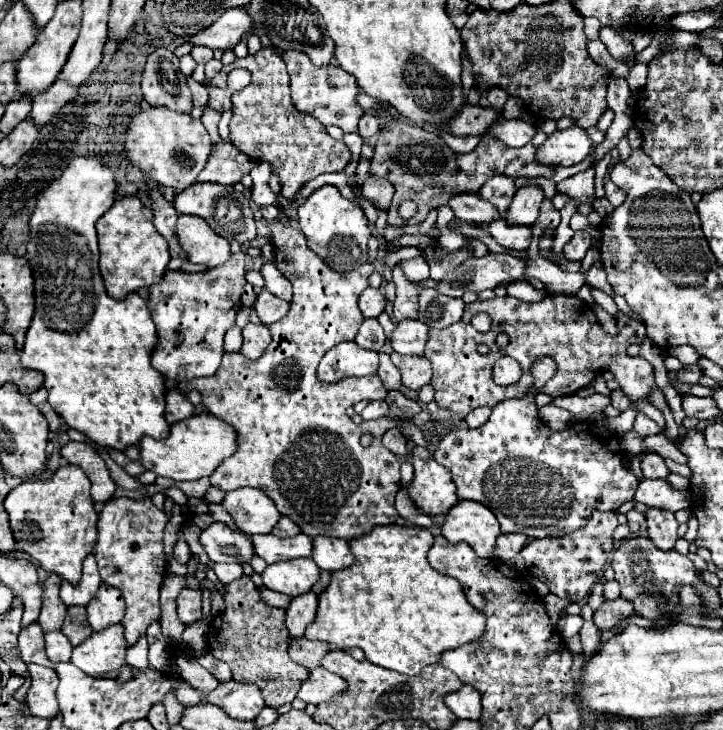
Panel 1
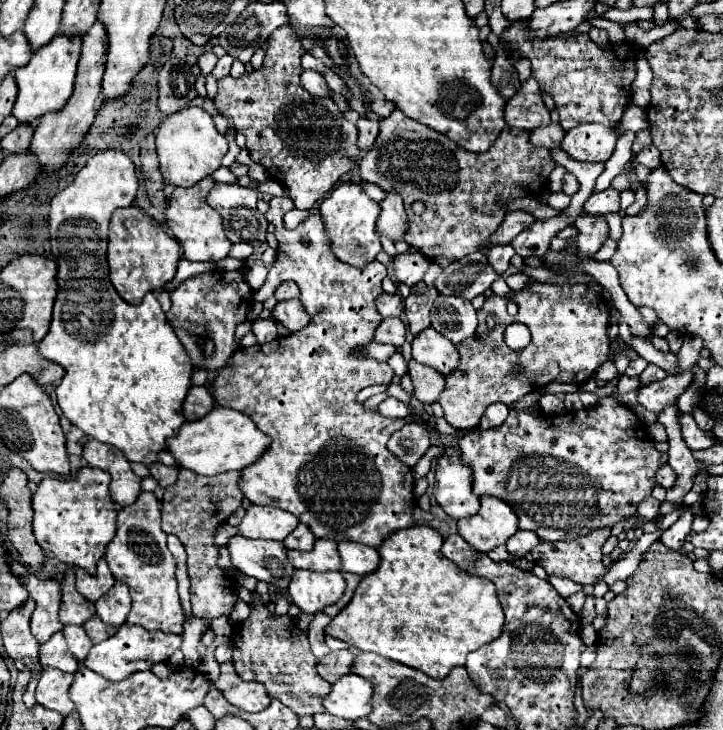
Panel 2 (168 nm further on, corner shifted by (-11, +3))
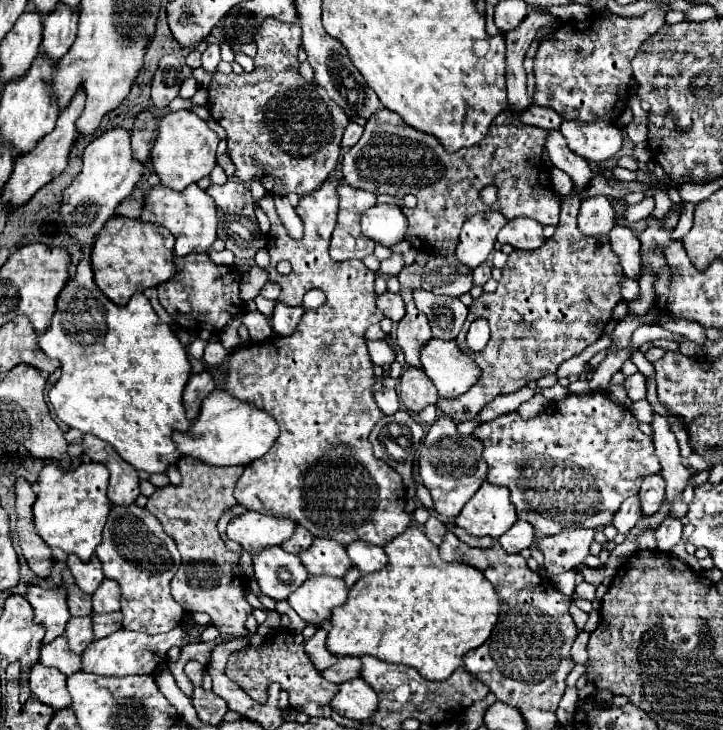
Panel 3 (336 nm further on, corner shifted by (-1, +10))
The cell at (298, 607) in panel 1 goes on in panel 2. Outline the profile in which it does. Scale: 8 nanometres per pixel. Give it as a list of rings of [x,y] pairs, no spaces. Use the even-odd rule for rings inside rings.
[[[316,613],[314,621],[310,623],[310,631],[308,631],[308,641],[310,641],[310,647],[312,647],[312,653],[318,657],[318,659],[324,659],[328,655],[328,647],[326,647],[326,625],[330,623],[330,617],[324,615],[324,613]]]

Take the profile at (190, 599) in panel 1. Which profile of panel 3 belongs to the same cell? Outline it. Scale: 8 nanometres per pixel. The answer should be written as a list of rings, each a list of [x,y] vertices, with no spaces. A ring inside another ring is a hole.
[[[180,458],[178,468],[182,474],[182,484],[156,488],[146,504],[146,508],[164,526],[164,532],[174,538],[180,554],[188,554],[172,580],[172,596],[186,612],[206,612],[220,634],[246,634],[248,630],[244,622],[252,612],[252,606],[244,600],[248,578],[244,574],[236,574],[240,554],[228,552],[220,532],[216,530],[216,522],[224,510],[236,504],[234,486],[244,468],[202,466],[202,462],[196,462],[194,458]]]

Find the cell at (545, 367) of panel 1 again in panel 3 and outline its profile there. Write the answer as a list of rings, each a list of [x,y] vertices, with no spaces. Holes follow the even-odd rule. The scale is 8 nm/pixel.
[[[604,392],[580,396],[568,394],[562,402],[552,404],[532,420],[524,420],[518,412],[500,414],[492,422],[478,424],[472,436],[484,446],[482,454],[488,464],[486,482],[506,486],[518,518],[530,522],[542,536],[552,536],[570,528],[596,528],[610,524],[620,504],[628,496],[638,494],[644,476],[660,472],[652,436],[642,434],[632,412],[614,404]]]

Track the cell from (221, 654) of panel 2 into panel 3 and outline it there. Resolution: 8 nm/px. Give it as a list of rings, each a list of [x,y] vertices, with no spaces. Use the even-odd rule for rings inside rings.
[[[176,626],[170,632],[162,634],[142,634],[142,632],[132,632],[132,630],[116,630],[106,638],[94,640],[82,654],[82,670],[100,674],[100,676],[128,676],[128,674],[152,674],[158,666],[164,664],[166,652],[172,646],[188,646],[198,640],[192,640],[184,634],[182,626]]]

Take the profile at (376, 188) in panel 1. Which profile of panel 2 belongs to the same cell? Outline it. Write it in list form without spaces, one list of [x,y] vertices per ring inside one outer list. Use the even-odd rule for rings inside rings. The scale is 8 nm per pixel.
[[[388,193],[380,207],[382,211],[376,219],[376,233],[388,237],[394,243],[402,241],[404,233],[408,231],[408,215],[404,211],[402,197],[398,193]]]

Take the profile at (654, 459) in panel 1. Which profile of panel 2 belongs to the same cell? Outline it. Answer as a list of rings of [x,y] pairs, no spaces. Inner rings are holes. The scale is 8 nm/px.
[[[664,465],[664,467],[658,469],[658,473],[656,473],[656,483],[658,483],[660,487],[670,489],[670,487],[674,485],[674,481],[676,481],[676,473],[674,473],[674,469],[672,469],[670,465]]]

